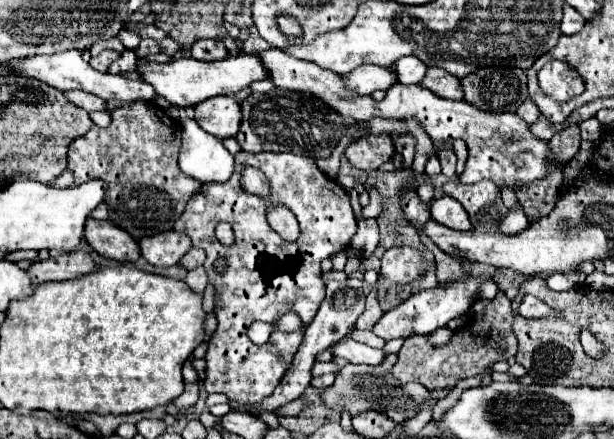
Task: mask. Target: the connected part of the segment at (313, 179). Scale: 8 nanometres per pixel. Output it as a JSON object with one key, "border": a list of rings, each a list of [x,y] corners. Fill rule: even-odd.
{"border":[[[240,151],[236,155],[236,171],[234,175],[226,181],[226,183],[204,183],[202,191],[196,193],[188,205],[186,211],[182,213],[182,219],[176,221],[176,231],[186,233],[192,239],[194,247],[200,247],[206,251],[206,261],[204,261],[204,269],[208,273],[210,283],[214,285],[214,297],[216,297],[216,319],[218,319],[218,329],[214,331],[210,343],[208,343],[208,353],[206,353],[206,379],[204,379],[204,387],[208,393],[224,393],[230,401],[238,401],[242,405],[252,405],[252,403],[262,403],[264,397],[268,397],[276,385],[280,383],[282,375],[286,373],[286,369],[290,367],[294,353],[298,351],[302,337],[304,337],[304,329],[306,325],[310,325],[310,321],[314,319],[322,299],[324,299],[324,283],[320,279],[322,271],[320,271],[320,261],[326,257],[332,257],[334,253],[340,253],[342,249],[348,249],[352,235],[356,233],[356,219],[354,219],[354,211],[350,207],[350,199],[348,193],[342,189],[342,185],[338,185],[334,179],[326,177],[318,167],[314,159],[306,159],[306,157],[298,157],[294,153],[258,153],[258,155],[250,155],[246,151]],[[244,167],[256,167],[262,173],[266,173],[270,185],[272,185],[272,203],[280,203],[284,207],[288,207],[296,219],[300,221],[300,237],[296,243],[288,243],[284,239],[280,239],[280,235],[268,225],[266,221],[266,203],[264,199],[260,199],[258,195],[252,195],[248,191],[244,191],[240,187],[240,177]],[[220,221],[226,221],[232,225],[234,235],[236,235],[236,243],[232,247],[224,247],[222,243],[218,243],[216,235],[214,235],[214,225],[218,225]],[[218,257],[226,257],[228,261],[228,269],[224,273],[216,273],[214,271],[214,261]],[[284,313],[296,313],[302,321],[302,329],[296,329],[292,333],[282,333],[278,329],[274,329],[270,333],[268,343],[264,345],[254,345],[246,331],[254,321],[264,321],[264,323],[276,323]]]}

